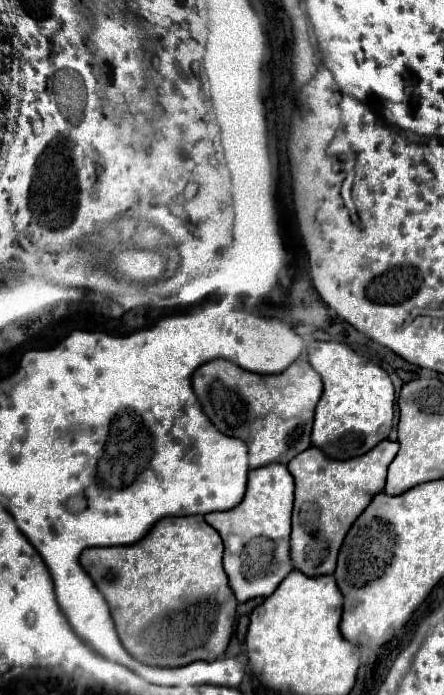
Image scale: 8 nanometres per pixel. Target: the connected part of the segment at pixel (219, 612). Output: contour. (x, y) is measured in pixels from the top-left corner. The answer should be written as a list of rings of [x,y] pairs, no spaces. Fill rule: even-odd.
[[[171,516],[171,518],[163,518],[155,524],[155,528],[141,540],[135,542],[131,546],[115,546],[115,548],[85,548],[81,554],[81,566],[85,568],[85,572],[91,576],[91,580],[95,582],[95,586],[101,590],[101,594],[105,596],[109,608],[111,608],[111,616],[119,634],[119,640],[123,644],[123,648],[139,662],[147,664],[147,666],[159,666],[159,668],[177,668],[177,666],[187,666],[191,662],[197,660],[217,660],[225,654],[225,648],[229,644],[231,632],[233,632],[233,622],[235,622],[235,608],[237,608],[237,600],[233,596],[233,590],[227,584],[227,574],[223,570],[223,540],[217,534],[215,528],[211,528],[209,524],[201,524],[205,522],[203,516]]]

